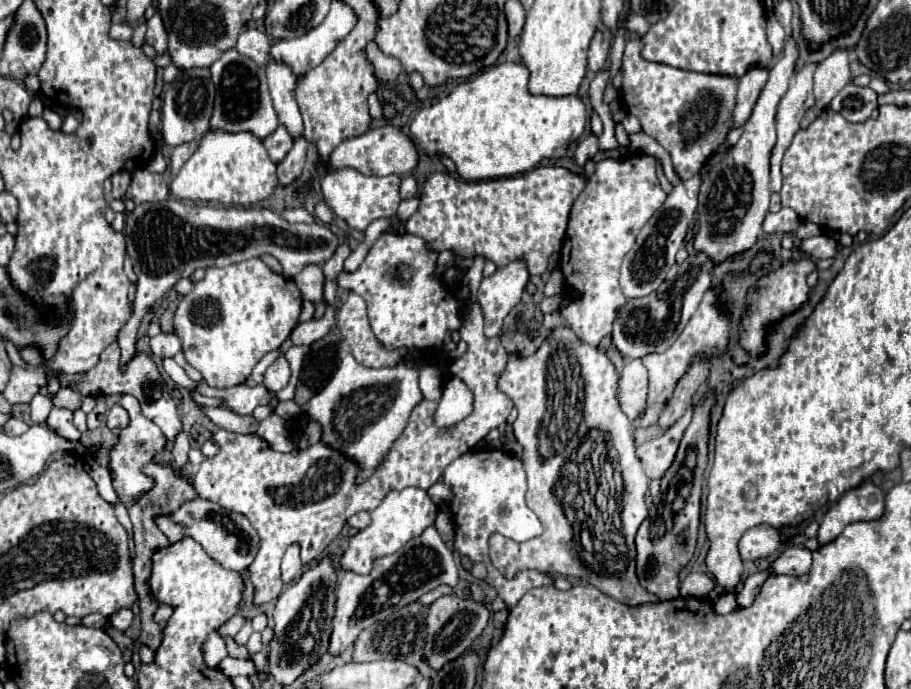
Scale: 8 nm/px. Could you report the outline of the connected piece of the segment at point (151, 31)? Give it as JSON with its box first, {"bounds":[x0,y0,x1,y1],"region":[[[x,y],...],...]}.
{"bounds":[146,12,168,54],"region":[[[156,12],[150,20],[148,20],[148,32],[146,32],[146,42],[152,44],[156,48],[158,54],[162,54],[168,48],[168,32],[164,28],[164,22],[160,18],[160,14]]]}

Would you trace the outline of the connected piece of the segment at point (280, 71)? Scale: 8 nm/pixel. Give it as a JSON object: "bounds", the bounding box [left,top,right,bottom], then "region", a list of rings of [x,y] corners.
{"bounds":[266,60,302,138],"region":[[[270,60],[266,64],[266,76],[280,124],[284,124],[294,138],[302,136],[302,116],[296,102],[296,86],[300,76],[294,74],[286,62],[276,60]]]}

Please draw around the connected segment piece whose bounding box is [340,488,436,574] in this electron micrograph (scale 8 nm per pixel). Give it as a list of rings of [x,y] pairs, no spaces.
[[[406,488],[402,492],[390,492],[382,504],[372,510],[372,524],[364,530],[360,530],[352,540],[346,552],[340,558],[340,564],[344,570],[352,570],[358,574],[368,574],[372,570],[374,558],[394,554],[398,548],[402,548],[410,538],[416,538],[422,534],[426,526],[432,526],[436,518],[436,504],[428,498],[424,490],[418,488]]]

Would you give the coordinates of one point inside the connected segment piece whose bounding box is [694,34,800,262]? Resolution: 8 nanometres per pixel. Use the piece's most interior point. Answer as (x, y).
(734, 197)

